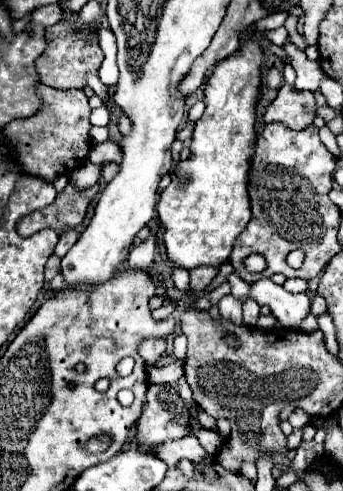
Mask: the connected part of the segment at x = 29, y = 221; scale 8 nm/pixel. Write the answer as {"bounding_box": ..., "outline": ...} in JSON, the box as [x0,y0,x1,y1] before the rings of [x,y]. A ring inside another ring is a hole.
{"bounding_box":[16,182,98,236],"outline":[[[70,182],[70,184],[66,184],[66,188],[56,196],[56,200],[50,206],[24,216],[18,222],[16,232],[20,236],[32,236],[44,228],[52,228],[58,234],[72,230],[78,224],[82,224],[88,204],[96,196],[96,192],[98,192],[98,184],[92,188],[86,188],[86,190],[78,190]]]}

